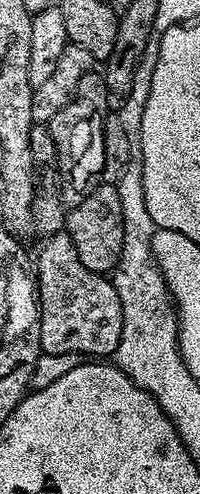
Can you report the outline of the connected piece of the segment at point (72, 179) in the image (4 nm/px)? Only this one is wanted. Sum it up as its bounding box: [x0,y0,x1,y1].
[48,70,111,205]

